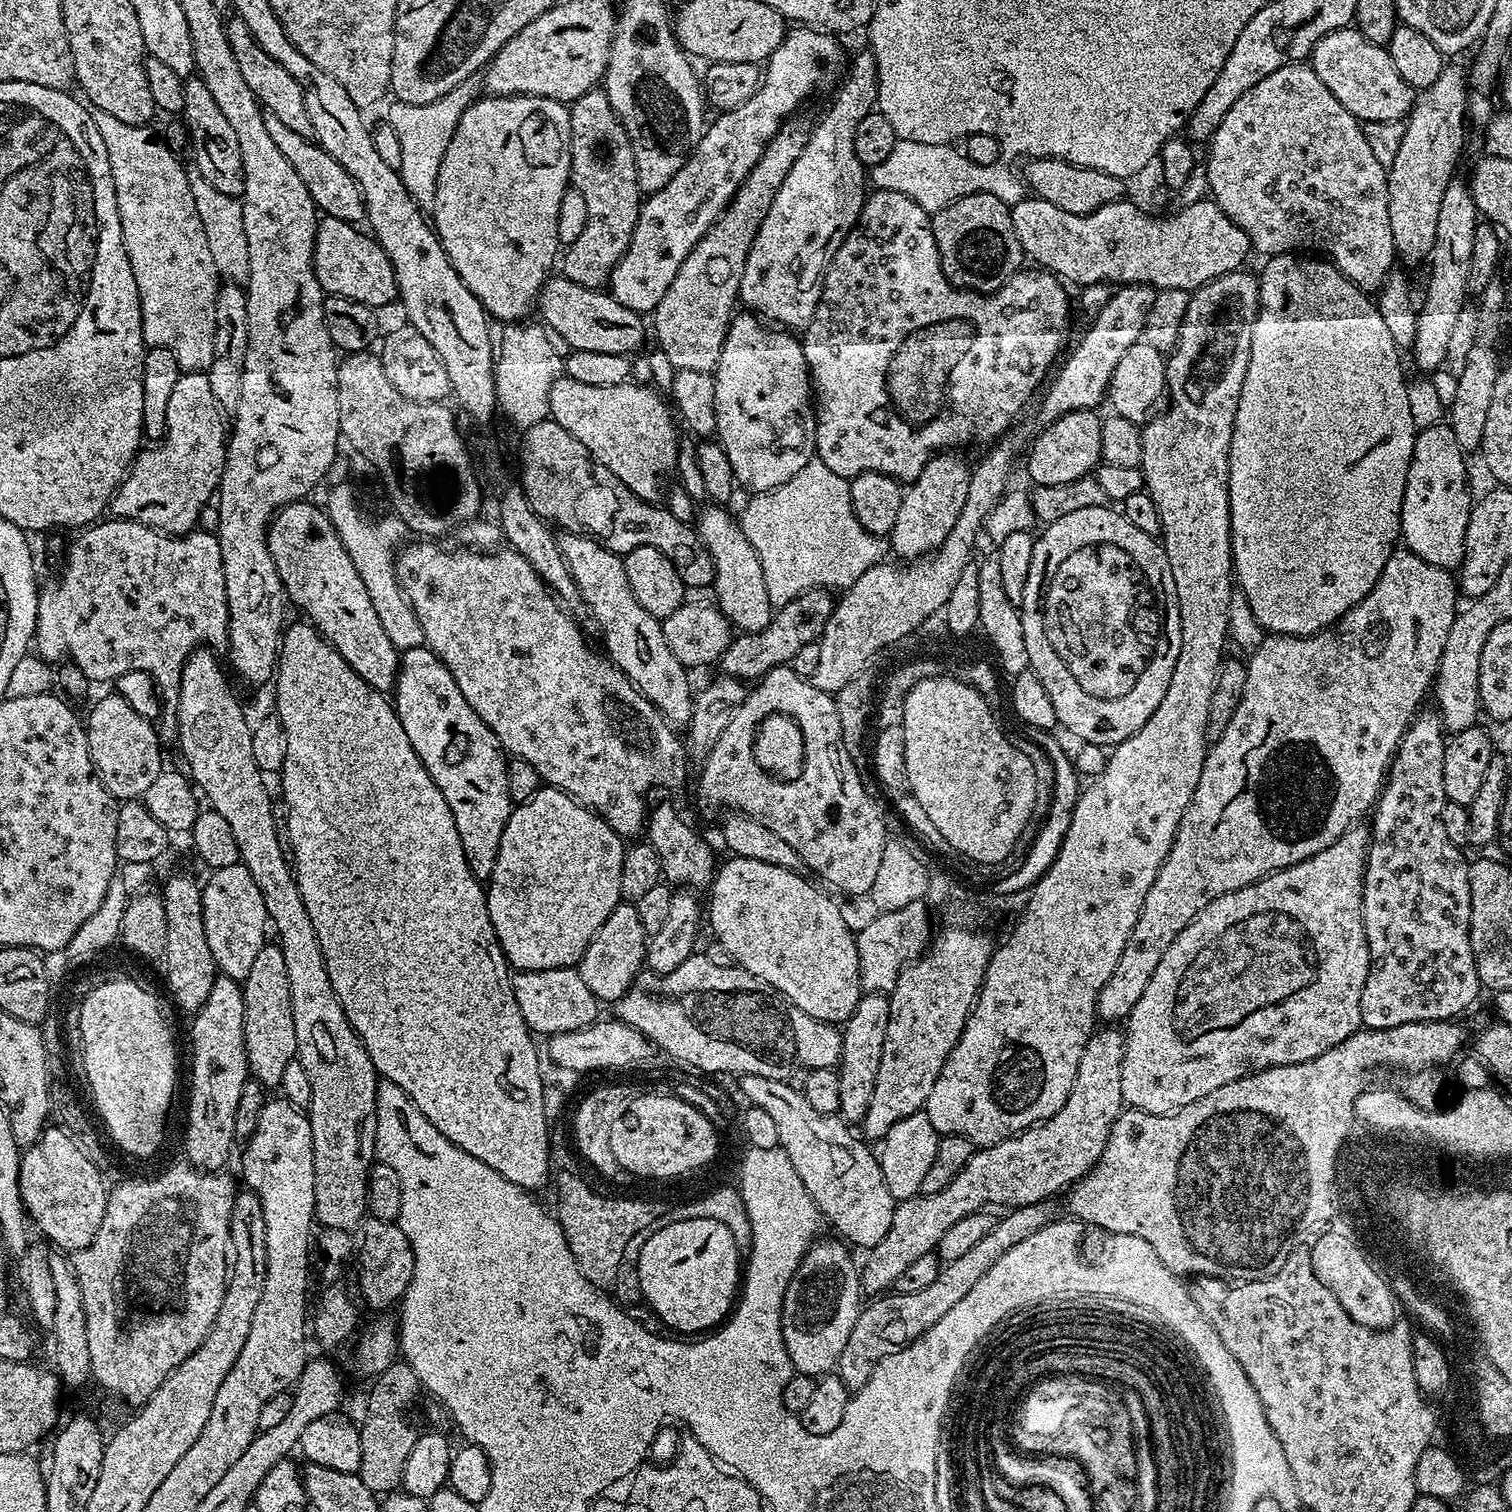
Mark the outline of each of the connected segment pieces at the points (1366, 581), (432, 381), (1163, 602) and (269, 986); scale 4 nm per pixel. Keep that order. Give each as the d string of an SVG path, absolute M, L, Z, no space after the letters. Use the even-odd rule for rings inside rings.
M1279 254L1263 261L1264 269L1258 272L1260 307L1256 310L1250 334L1250 362L1246 366L1246 378L1242 382L1238 398L1238 410L1232 423L1232 441L1226 461L1228 530L1232 539L1234 580L1263 631L1278 636L1314 636L1317 632L1331 629L1340 617L1352 611L1352 607L1362 602L1366 594L1370 594L1401 539L1402 498L1418 431L1416 423L1410 418L1408 384L1400 369L1402 352L1390 338L1379 307L1369 293L1347 280L1335 264L1324 258L1319 259L1303 260L1300 254ZM1332 388L1336 388L1336 408L1332 408L1332 412L1336 412L1336 420L1332 420L1332 424L1336 424L1336 432L1328 428L1328 444L1336 440L1336 448L1328 448L1328 452L1324 452L1324 424L1320 424L1320 428L1312 428L1312 400L1328 400L1328 392L1332 392Z
M401 322L397 328L390 329L382 340L383 336L378 349L380 368L386 374L390 386L394 386L402 398L423 404L435 404L449 399L452 391L450 374L446 374L446 366L442 366L430 342L426 342L426 338L422 338L422 334L418 334L412 324Z
M1115 507L1077 510L1058 521L1049 523L1044 528L1045 532L1035 537L1026 586L1022 598L1018 601L1022 634L1026 638L1028 668L1039 678L1042 686L1046 686L1046 694L1050 694L1050 702L1054 705L1057 725L1070 730L1073 734L1078 734L1086 744L1099 746L1118 745L1138 730L1142 730L1142 726L1146 726L1150 714L1158 710L1158 702L1166 698L1166 686L1170 686L1170 678L1174 674L1180 649L1180 611L1176 601L1174 578L1166 562L1164 545L1159 539L1154 538L1153 533L1138 530L1138 526L1134 526L1117 509L1115 512L1112 508Z
M268 942L262 950L258 950L258 958L254 958L254 963L250 966L250 974L246 974L246 978L242 982L244 990L244 1041L246 1042L246 1058L248 1059L248 1071L251 1079L257 1080L265 1090L279 1089L282 1082L282 1074L286 1074L286 1065L291 1060L297 1059L296 1054L296 1035L294 1034L294 1014L290 1006L290 978L286 978L286 962L282 959L282 950L279 943Z

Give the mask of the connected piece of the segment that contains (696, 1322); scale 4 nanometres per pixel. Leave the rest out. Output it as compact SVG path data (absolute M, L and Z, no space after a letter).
M690 1218L682 1222L674 1222L673 1224L662 1226L661 1229L649 1234L645 1245L642 1246L641 1253L638 1254L637 1272L638 1282L640 1283L640 1295L643 1303L655 1312L664 1328L672 1328L677 1334L684 1334L683 1332L704 1334L723 1324L729 1313L733 1311L734 1301L737 1299L738 1289L742 1284L742 1258L734 1246L734 1238L730 1234L730 1230L726 1230L726 1226L722 1226L722 1222L714 1222L714 1218Z

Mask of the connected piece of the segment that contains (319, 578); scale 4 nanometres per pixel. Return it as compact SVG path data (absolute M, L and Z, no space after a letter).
M297 502L280 509L268 526L268 550L270 558L280 575L280 585L284 588L287 603L305 612L307 623L311 624L338 654L344 656L344 661L360 673L368 685L377 688L379 692L387 693L393 687L397 671L400 667L400 656L383 632L378 615L374 612L370 597L366 592L365 583L358 576L350 555L343 548L338 534L335 532L325 509Z

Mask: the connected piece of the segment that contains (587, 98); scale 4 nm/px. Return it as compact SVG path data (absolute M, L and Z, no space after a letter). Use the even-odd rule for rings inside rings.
M602 90L582 94L571 101L569 108L572 109L566 112L566 136L572 141L569 144L567 141L566 144L566 164L570 169L571 187L578 194L582 194L582 199L586 202L586 226L582 226L582 234L578 234L578 238L574 238L574 242L563 249L564 261L561 262L559 271L564 279L570 282L580 284L584 288L599 289L609 283L612 269L628 248L628 242L640 217L642 193L636 177L636 151L632 149L626 130L614 114L608 96Z

